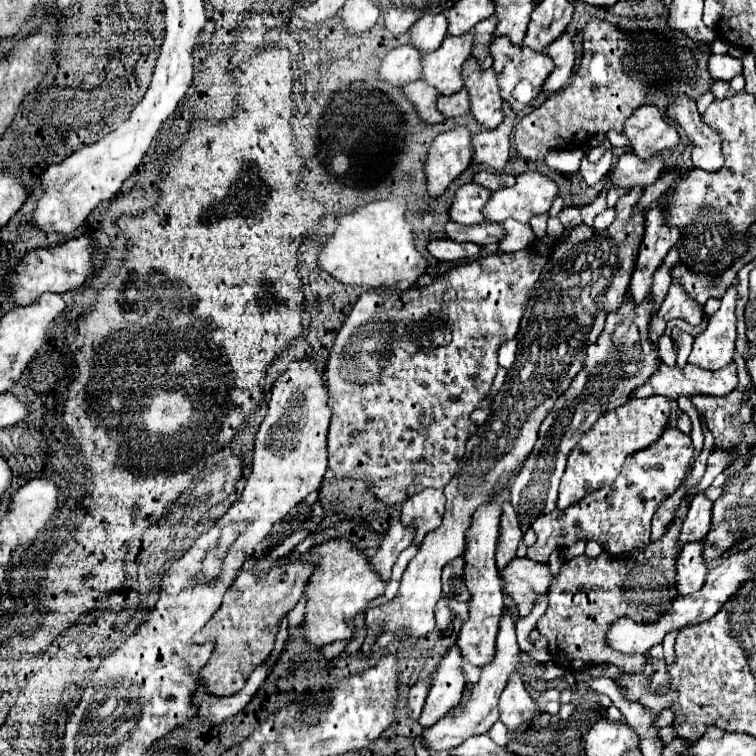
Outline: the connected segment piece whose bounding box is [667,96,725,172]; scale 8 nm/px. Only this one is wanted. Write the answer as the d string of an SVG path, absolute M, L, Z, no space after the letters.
M673 96L671 98L671 104L667 106L667 116L669 120L673 120L675 124L679 124L685 132L685 136L689 138L689 144L693 146L691 150L691 160L697 168L701 170L707 170L707 172L717 172L721 166L723 166L723 152L721 152L721 138L717 132L713 132L711 128L707 128L697 112L697 106L695 106L695 100L687 98L687 96Z

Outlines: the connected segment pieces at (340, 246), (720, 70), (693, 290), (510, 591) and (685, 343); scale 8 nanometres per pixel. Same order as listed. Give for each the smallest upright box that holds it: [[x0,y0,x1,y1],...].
[[317,198,427,290],[709,54,743,80],[671,260,745,306],[501,558,551,618],[671,328,693,366]]

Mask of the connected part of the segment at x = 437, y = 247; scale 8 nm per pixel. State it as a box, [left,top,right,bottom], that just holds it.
[427,238,481,262]

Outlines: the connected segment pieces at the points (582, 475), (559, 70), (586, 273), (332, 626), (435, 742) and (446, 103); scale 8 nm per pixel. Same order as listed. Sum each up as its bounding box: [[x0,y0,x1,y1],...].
[[557,396,669,510],[543,34,575,92],[361,188,645,660],[285,540,387,648],[421,608,567,752],[437,90,469,118]]

